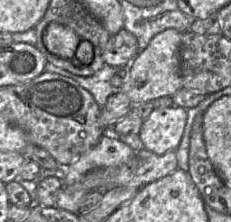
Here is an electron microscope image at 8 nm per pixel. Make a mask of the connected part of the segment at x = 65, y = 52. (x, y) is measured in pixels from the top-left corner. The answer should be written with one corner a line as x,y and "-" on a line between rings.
51,22
47,25
42,40
51,54
62,59
73,57
81,42
81,38
71,27
58,22

